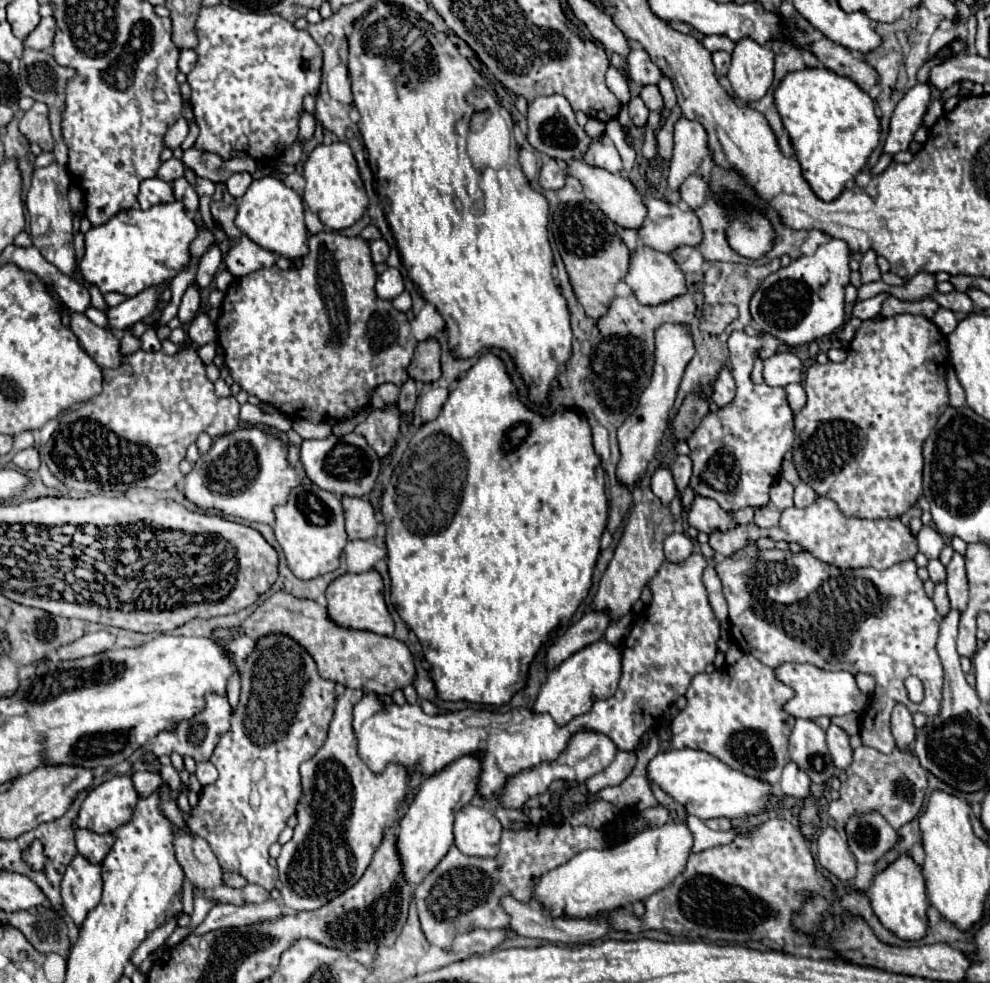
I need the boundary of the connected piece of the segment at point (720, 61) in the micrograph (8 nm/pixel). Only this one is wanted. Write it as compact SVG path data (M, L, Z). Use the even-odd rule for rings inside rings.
M712 52L712 62L714 62L714 68L716 68L716 76L718 78L724 78L728 68L730 68L730 54L728 52Z

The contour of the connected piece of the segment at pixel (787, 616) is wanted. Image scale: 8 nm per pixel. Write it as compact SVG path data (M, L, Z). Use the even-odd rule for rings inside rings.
M754 540L730 556L732 564L718 564L718 578L722 580L722 594L728 602L728 620L732 642L758 658L770 668L778 668L784 662L808 662L824 670L846 670L852 674L866 672L876 678L876 692L872 694L868 710L868 726L862 728L864 746L876 748L890 754L896 742L890 734L890 712L896 702L902 702L910 712L922 712L928 718L940 712L942 702L942 662L936 652L936 638L942 616L936 612L932 600L926 596L922 580L916 574L914 560L894 564L886 570L876 568L856 568L842 570L826 562L816 560L808 552L792 554L790 550L758 550ZM908 676L918 676L924 686L924 700L912 702L908 698L904 680Z

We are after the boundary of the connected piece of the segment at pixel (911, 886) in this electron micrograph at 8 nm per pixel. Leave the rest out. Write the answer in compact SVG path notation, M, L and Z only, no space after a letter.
M900 856L894 864L890 864L884 872L880 872L866 896L872 902L874 914L882 922L882 926L890 932L894 932L900 940L906 942L918 942L926 936L928 930L928 908L930 902L926 900L926 886L924 886L924 876L920 868L914 864L910 856Z

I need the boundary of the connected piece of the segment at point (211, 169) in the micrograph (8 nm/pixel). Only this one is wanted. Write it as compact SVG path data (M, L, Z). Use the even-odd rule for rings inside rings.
M190 148L184 152L182 162L194 170L196 176L212 180L214 184L224 184L234 172L254 172L256 160L254 158L230 158L224 160L218 154L202 152L198 148Z

